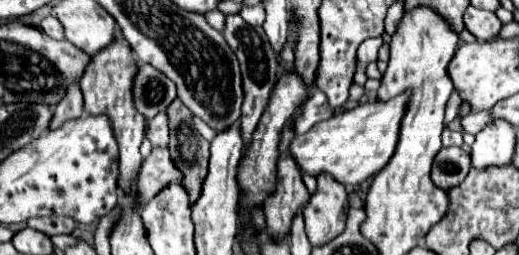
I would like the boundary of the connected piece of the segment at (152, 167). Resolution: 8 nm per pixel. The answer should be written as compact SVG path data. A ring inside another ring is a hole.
M154 147L150 157L144 159L138 183L136 183L136 201L144 207L154 195L158 195L168 183L182 181L182 173L174 167L166 147Z

